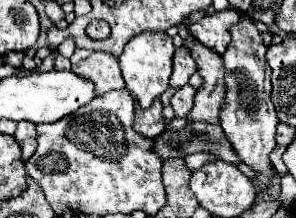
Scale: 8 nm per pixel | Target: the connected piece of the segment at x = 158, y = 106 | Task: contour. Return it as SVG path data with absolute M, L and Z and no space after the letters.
M157 98L153 102L151 108L143 110L139 106L135 106L135 122L133 122L133 130L149 136L149 138L157 138L159 132L165 130L165 118L163 118L163 104Z

